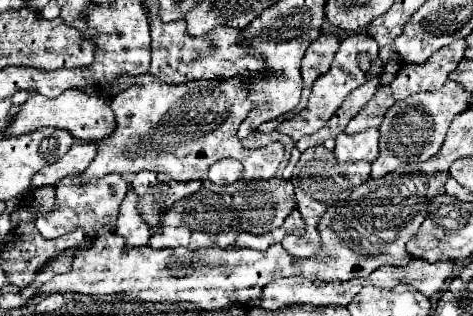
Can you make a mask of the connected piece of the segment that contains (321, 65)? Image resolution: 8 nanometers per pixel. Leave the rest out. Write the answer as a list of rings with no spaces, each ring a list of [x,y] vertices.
[[[321,34],[315,42],[311,42],[311,46],[307,48],[307,54],[303,56],[303,62],[301,62],[301,76],[303,76],[303,94],[301,94],[301,102],[292,113],[298,114],[305,108],[307,104],[307,98],[309,98],[309,92],[311,92],[311,86],[315,82],[317,76],[325,74],[339,50],[339,44],[341,44],[341,38],[335,36],[335,34]]]

